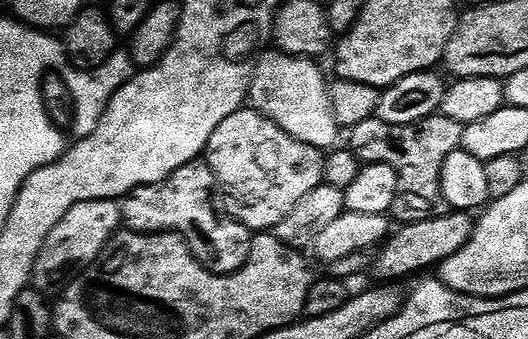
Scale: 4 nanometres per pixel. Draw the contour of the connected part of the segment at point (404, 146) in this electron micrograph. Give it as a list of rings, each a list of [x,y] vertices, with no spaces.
[[[436,113],[427,119],[409,125],[389,125],[374,118],[361,121],[361,125],[350,128],[349,149],[360,164],[372,162],[371,151],[380,151],[378,162],[387,163],[397,173],[399,196],[393,201],[390,214],[399,225],[417,221],[433,221],[449,214],[445,197],[441,193],[441,165],[449,153],[460,150],[463,145],[464,124]]]

